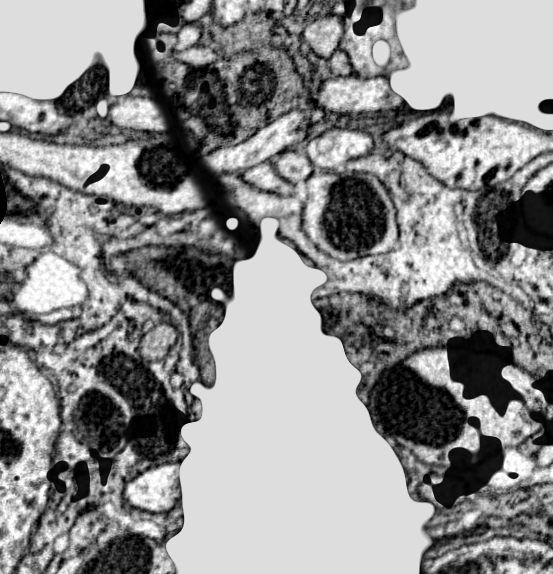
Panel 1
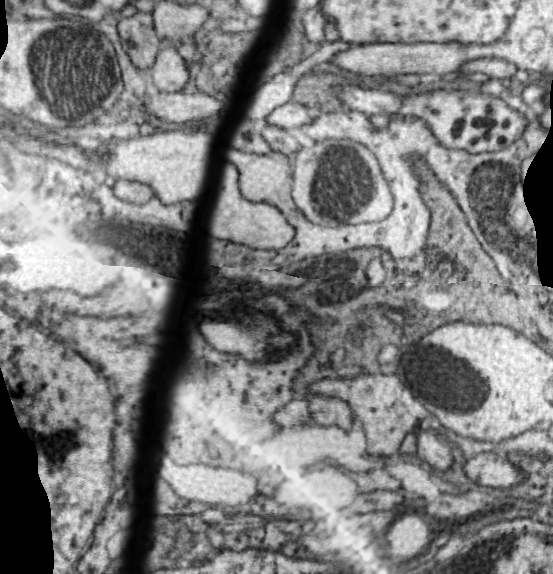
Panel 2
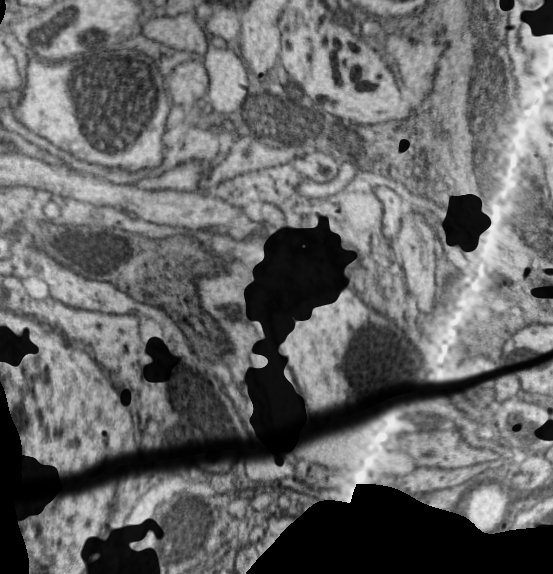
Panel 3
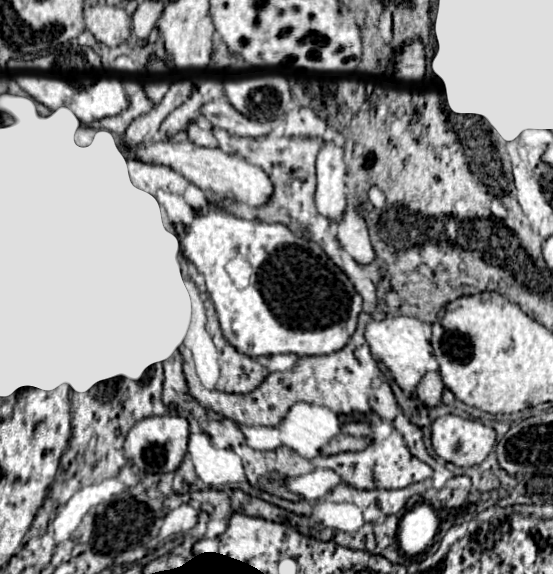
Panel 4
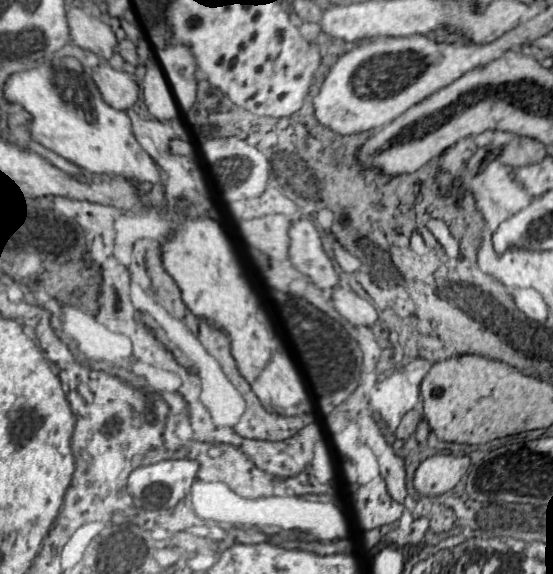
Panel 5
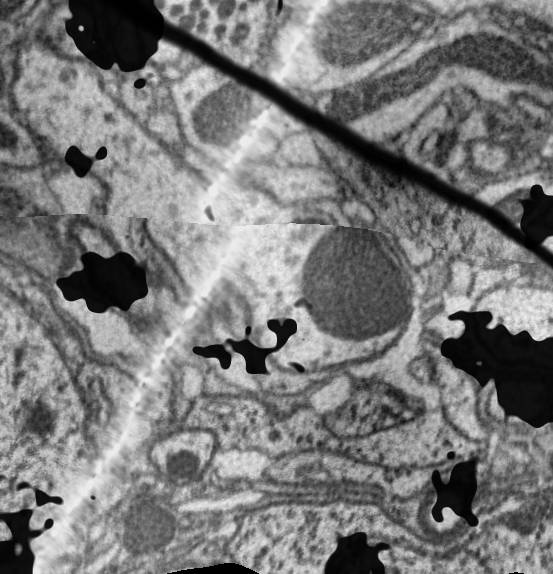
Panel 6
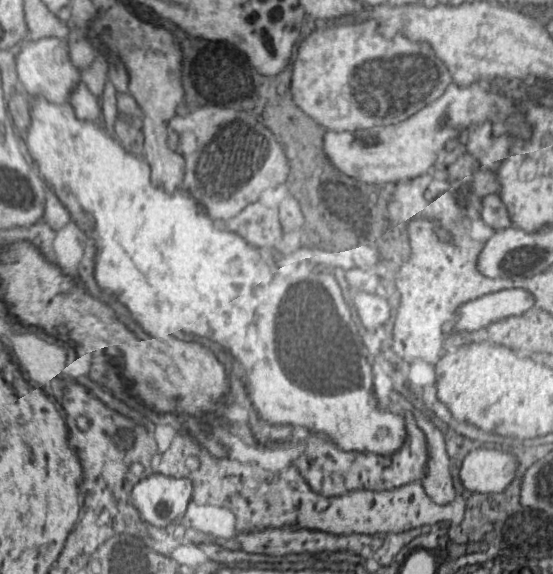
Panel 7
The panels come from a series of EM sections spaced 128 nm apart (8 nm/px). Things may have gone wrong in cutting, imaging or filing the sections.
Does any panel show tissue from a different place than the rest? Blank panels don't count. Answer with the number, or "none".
none

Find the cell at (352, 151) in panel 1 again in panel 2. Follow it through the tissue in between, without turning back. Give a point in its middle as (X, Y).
(291, 116)

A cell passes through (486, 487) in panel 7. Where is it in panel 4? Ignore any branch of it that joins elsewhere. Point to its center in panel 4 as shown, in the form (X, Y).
(465, 442)

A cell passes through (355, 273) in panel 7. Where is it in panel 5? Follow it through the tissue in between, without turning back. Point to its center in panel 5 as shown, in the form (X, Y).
(309, 259)

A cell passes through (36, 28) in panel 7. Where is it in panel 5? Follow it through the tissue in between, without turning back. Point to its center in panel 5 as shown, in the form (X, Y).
(92, 35)

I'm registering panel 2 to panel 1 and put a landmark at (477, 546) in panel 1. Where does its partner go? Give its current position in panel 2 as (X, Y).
(505, 522)

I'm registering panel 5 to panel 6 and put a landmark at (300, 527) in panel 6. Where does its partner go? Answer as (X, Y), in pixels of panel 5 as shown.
(298, 573)

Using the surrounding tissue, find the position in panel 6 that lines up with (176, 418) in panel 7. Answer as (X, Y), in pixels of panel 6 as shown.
(196, 370)

